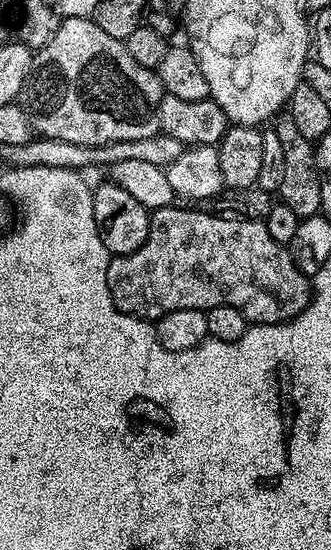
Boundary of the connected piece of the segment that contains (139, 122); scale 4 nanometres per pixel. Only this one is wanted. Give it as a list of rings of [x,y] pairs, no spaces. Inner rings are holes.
[[[66,16],[61,19],[57,32],[48,43],[41,48],[35,49],[32,58],[32,69],[28,75],[28,80],[24,83],[22,107],[28,116],[31,131],[35,133],[37,137],[46,140],[74,142],[87,148],[101,148],[104,144],[113,144],[114,142],[122,142],[123,140],[137,140],[138,138],[150,138],[151,136],[157,135],[157,133],[160,132],[158,106],[160,105],[161,95],[162,89],[159,75],[151,68],[138,66],[138,62],[134,62],[134,58],[130,58],[125,41],[110,38],[110,34],[106,34],[106,30],[102,30],[102,26],[98,26],[95,19],[87,16]]]

